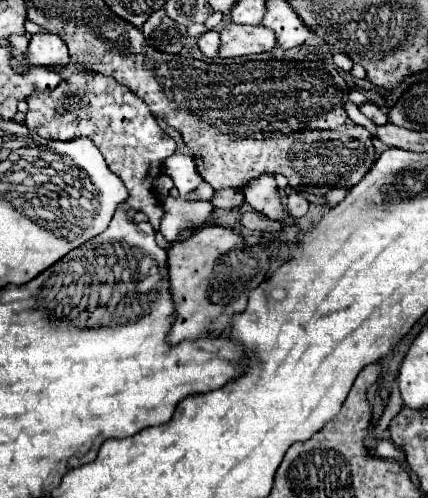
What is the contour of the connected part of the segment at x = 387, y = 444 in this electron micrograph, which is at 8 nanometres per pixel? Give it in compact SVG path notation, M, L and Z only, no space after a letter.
M380 439L375 446L375 453L382 458L401 459L404 455L402 451L394 445L392 441Z

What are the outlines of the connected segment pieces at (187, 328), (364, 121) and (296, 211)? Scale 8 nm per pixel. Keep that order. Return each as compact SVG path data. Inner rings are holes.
M210 226L200 228L186 240L178 240L168 248L168 280L170 280L170 296L176 306L176 320L166 336L168 344L180 344L182 340L198 340L204 336L222 336L228 328L228 322L234 314L246 308L248 294L266 280L268 274L268 256L258 246L244 244L242 236L234 230Z
M348 101L344 104L344 108L354 124L364 126L372 135L376 133L377 125L375 125L370 119L366 118L366 116L360 112L357 105Z
M290 194L290 196L286 198L286 210L288 210L294 218L300 218L300 216L304 216L304 214L308 212L308 202L306 202L306 198L302 198L300 194Z

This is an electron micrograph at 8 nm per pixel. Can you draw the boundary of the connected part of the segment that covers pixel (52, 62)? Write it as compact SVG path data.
M34 34L26 58L32 66L64 66L70 62L68 48L56 34Z

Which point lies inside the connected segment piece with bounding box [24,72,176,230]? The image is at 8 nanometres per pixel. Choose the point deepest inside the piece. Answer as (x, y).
(89, 104)

